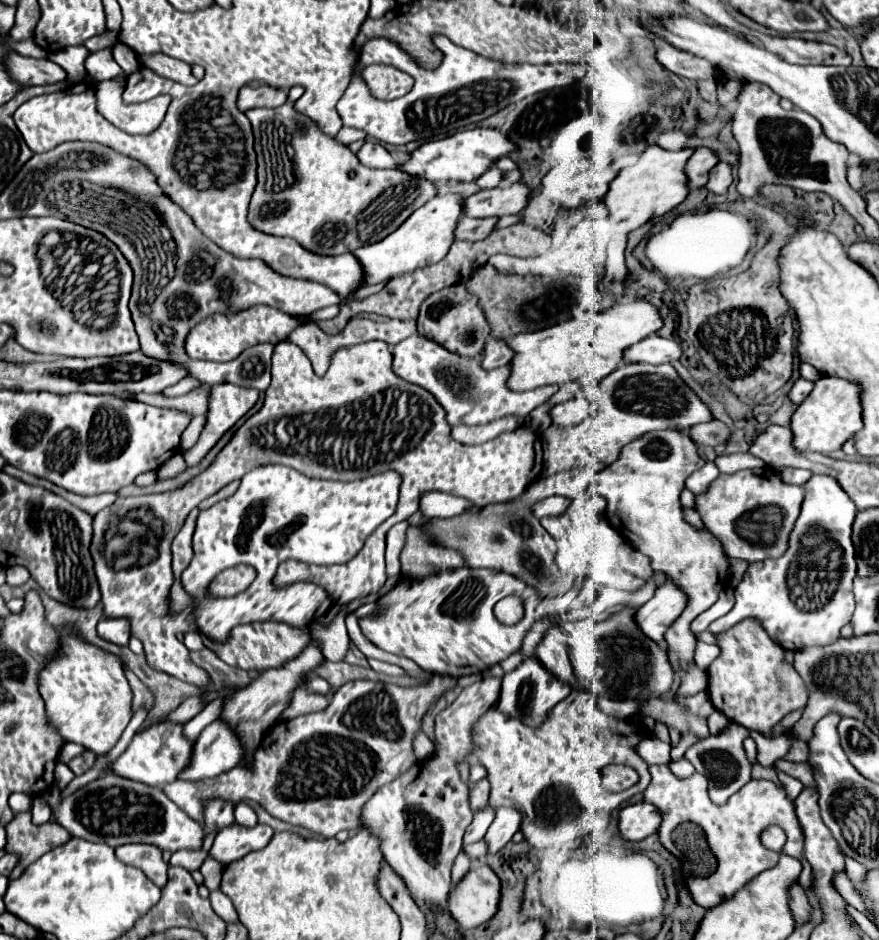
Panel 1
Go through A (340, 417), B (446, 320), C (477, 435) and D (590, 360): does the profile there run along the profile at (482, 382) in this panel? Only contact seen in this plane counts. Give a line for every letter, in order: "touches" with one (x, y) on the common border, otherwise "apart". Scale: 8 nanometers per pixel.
A: touches (419, 386)
B: touches (444, 346)
C: touches (488, 422)
D: touches (529, 389)

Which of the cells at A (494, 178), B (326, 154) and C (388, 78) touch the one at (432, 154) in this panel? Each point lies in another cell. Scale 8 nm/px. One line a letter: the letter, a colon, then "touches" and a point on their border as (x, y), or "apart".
A: touches (485, 172)
B: touches (418, 176)
C: apart

